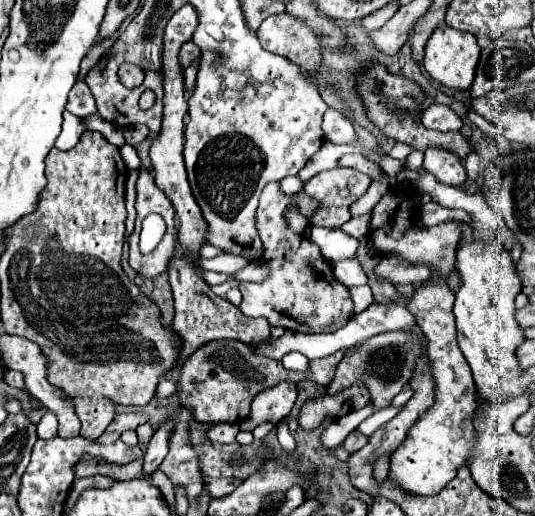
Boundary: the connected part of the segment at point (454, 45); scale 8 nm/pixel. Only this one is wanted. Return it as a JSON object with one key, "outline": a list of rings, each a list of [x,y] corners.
{"outline":[[[436,28],[426,46],[424,46],[424,68],[426,72],[438,80],[440,84],[448,86],[448,88],[460,88],[460,90],[468,90],[472,86],[474,80],[474,70],[480,58],[480,46],[476,42],[476,38],[472,38],[472,34],[456,30],[456,28]]]}

